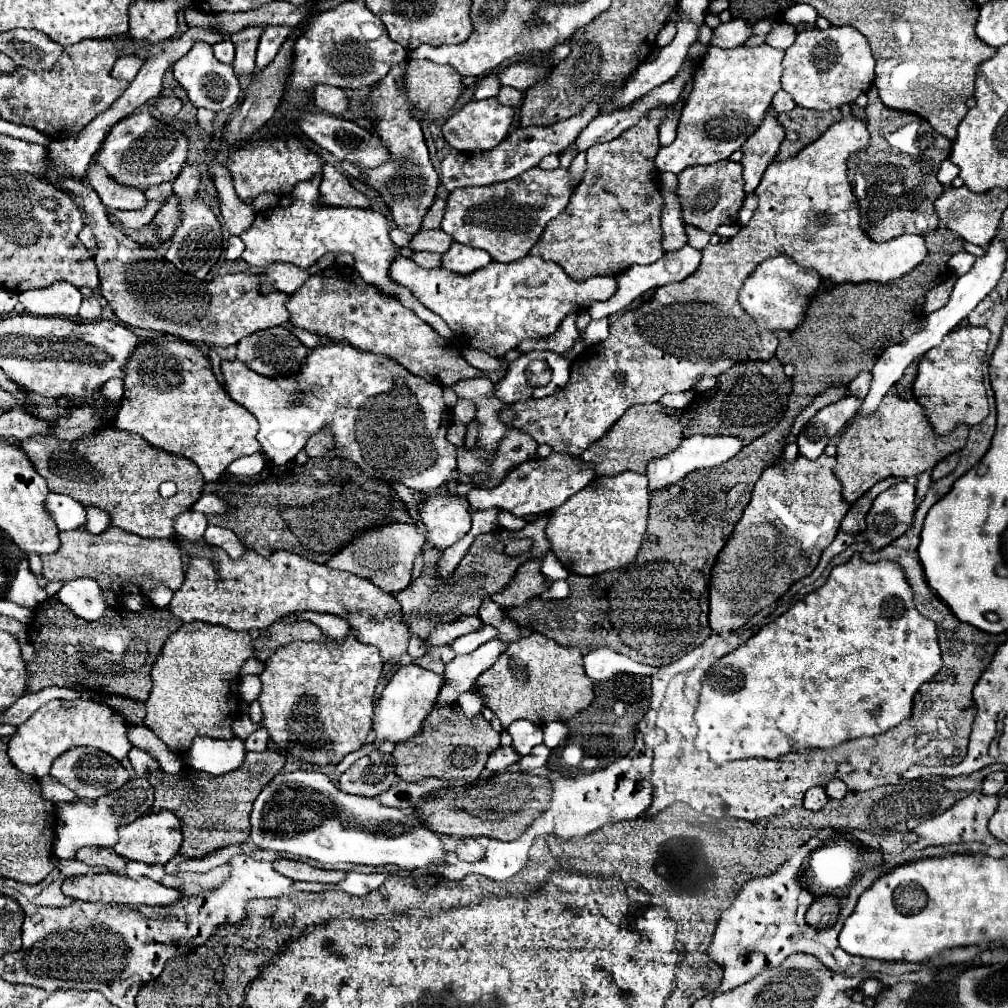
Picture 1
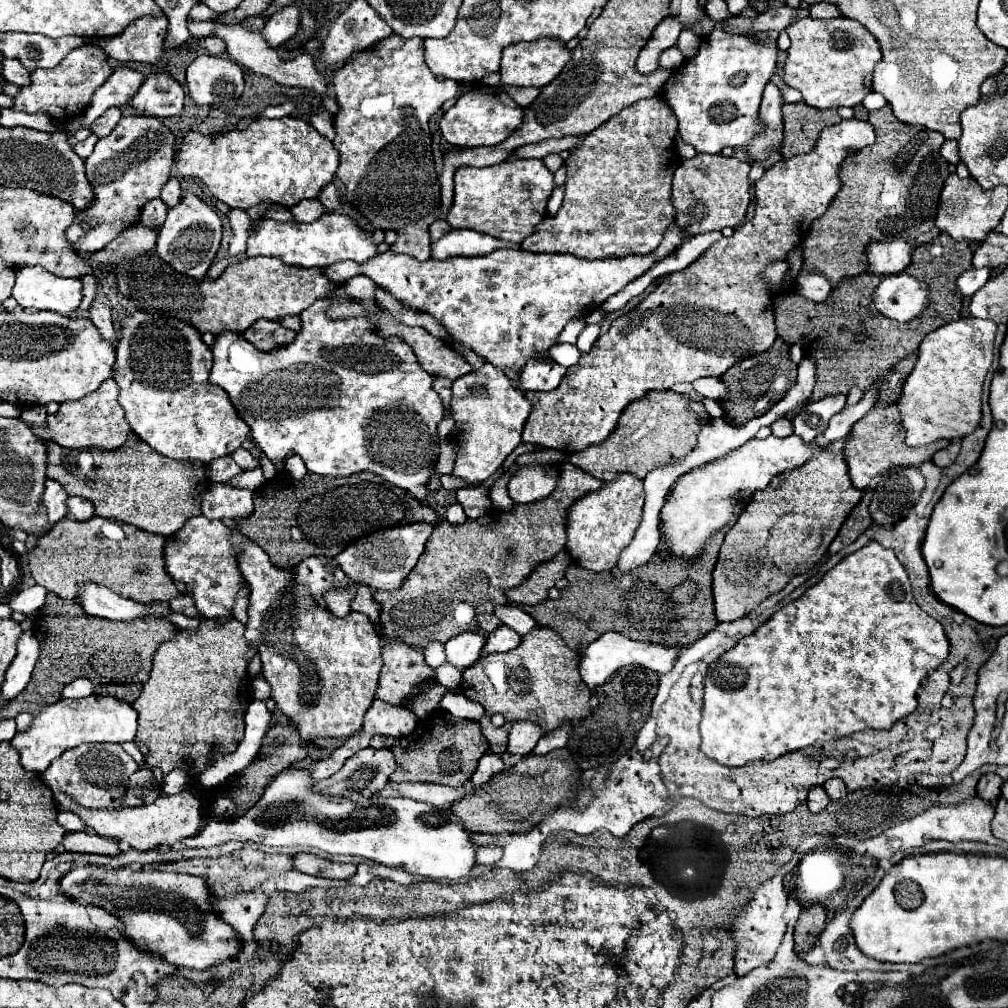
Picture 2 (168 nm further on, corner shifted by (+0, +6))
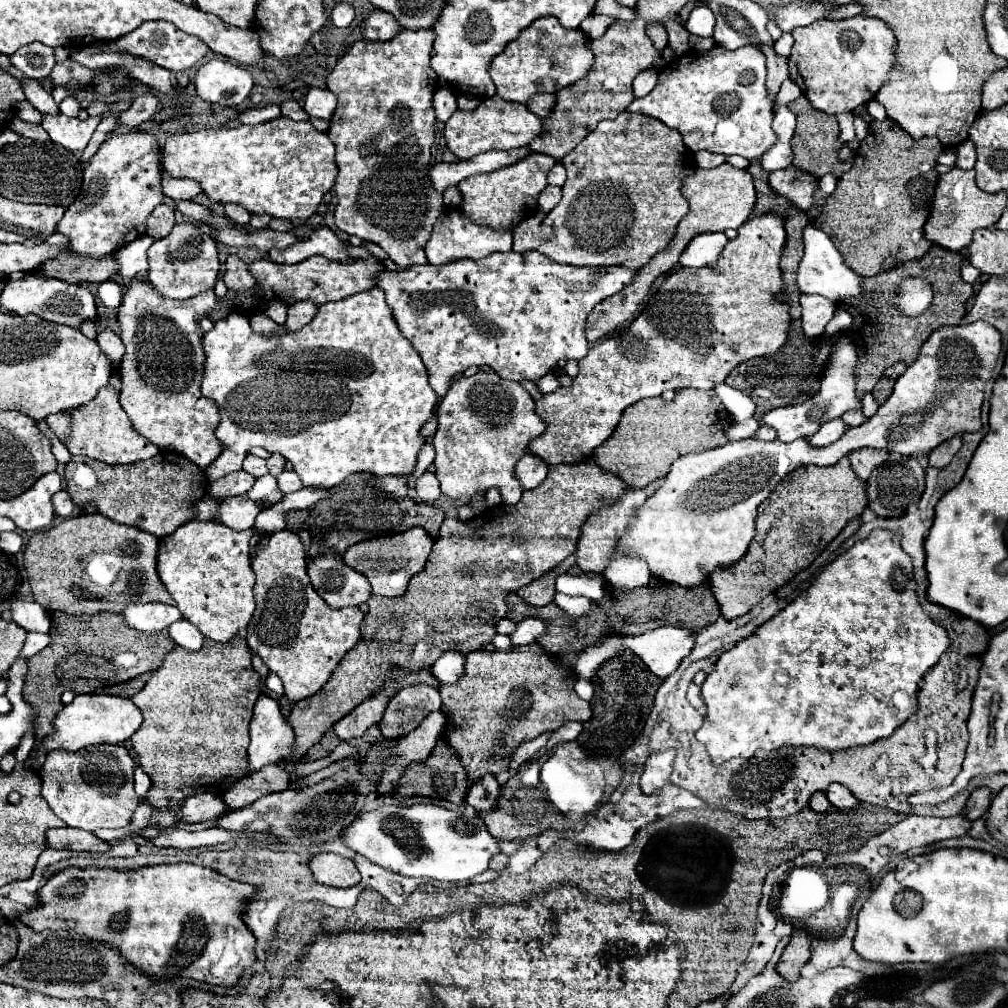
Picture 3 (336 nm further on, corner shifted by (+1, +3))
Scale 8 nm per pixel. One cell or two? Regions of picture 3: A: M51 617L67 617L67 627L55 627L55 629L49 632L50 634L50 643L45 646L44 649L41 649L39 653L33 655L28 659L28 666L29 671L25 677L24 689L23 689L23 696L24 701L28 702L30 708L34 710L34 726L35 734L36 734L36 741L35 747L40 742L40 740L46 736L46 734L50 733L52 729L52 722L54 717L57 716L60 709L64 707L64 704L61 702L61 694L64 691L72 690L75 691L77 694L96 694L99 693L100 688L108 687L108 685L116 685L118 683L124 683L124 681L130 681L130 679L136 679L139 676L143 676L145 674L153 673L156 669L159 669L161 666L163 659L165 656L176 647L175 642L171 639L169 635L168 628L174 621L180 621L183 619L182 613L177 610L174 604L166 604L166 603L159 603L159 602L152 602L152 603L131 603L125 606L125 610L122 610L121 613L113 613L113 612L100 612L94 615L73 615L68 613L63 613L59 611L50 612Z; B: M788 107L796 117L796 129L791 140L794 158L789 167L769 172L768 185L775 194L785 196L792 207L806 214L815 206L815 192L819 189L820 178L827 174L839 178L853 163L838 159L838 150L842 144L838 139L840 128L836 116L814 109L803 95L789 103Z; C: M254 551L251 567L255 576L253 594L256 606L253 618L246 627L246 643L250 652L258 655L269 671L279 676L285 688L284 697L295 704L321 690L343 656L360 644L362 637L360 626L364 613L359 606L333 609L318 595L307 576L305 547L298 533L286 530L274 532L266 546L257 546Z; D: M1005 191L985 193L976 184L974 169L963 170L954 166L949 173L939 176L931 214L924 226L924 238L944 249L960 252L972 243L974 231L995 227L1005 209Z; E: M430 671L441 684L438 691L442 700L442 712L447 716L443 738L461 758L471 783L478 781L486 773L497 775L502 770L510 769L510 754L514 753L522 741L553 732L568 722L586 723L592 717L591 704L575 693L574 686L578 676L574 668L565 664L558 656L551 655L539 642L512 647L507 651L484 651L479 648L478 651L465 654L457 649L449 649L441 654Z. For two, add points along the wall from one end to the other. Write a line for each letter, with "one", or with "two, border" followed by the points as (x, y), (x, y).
A: two, border (118, 613), (129, 627), (137, 630), (149, 633), (162, 629), (167, 630)
B: two, border (791, 165), (811, 171), (819, 178)
C: one
D: one
E: two, border (467, 654), (460, 677), (454, 682), (441, 684)

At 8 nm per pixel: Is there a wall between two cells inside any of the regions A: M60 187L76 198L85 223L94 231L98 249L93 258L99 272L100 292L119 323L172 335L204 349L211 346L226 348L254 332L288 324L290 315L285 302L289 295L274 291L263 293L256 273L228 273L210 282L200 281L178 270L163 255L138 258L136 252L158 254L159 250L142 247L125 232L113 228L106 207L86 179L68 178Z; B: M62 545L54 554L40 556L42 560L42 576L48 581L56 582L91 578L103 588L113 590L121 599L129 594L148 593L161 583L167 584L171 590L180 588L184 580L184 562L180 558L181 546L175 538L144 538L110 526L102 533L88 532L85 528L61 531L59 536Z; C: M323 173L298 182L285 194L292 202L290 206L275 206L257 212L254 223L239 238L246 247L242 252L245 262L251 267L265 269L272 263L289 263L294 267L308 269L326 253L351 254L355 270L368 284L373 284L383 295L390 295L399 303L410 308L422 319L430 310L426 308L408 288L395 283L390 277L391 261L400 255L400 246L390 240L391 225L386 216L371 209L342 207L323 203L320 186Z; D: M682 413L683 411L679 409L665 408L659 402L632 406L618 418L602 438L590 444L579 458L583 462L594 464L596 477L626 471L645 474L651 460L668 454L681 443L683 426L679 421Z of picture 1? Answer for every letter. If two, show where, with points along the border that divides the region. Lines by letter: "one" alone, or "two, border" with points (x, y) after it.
A: one
B: one
C: one
D: one

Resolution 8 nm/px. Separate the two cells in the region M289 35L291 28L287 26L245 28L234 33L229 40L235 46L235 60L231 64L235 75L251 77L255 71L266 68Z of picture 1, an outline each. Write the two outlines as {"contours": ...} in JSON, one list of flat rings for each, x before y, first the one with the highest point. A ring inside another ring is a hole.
{"contours":[[[287,26,265,27,260,36,256,51,255,64,258,70,266,68,276,54,282,43,291,35,291,28]],[[262,27,245,28,229,37,235,46,235,60,231,66,238,78,251,77,258,70,255,57,262,32]]]}

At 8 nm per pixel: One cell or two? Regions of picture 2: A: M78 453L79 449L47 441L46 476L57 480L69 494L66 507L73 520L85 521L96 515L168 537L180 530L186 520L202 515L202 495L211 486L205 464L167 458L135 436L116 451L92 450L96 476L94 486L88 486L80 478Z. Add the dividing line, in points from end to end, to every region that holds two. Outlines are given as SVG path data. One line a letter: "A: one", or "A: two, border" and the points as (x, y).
A: two, border (69, 496), (78, 495), (85, 498), (93, 506), (94, 515)

